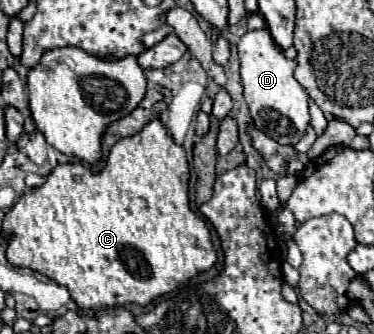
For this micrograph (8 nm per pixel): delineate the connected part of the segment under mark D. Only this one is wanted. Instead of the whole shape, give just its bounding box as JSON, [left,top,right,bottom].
[238,29,310,145]

